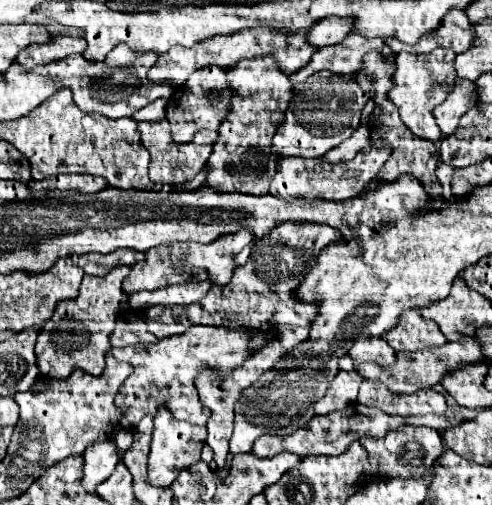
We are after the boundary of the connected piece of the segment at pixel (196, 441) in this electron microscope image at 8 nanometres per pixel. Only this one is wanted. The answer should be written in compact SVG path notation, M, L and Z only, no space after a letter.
M162 405L154 417L154 435L152 435L152 449L150 449L150 461L148 461L148 481L154 487L170 487L182 469L200 461L200 451L206 443L206 435L208 435L206 427L198 427L198 425L174 419L172 413Z

